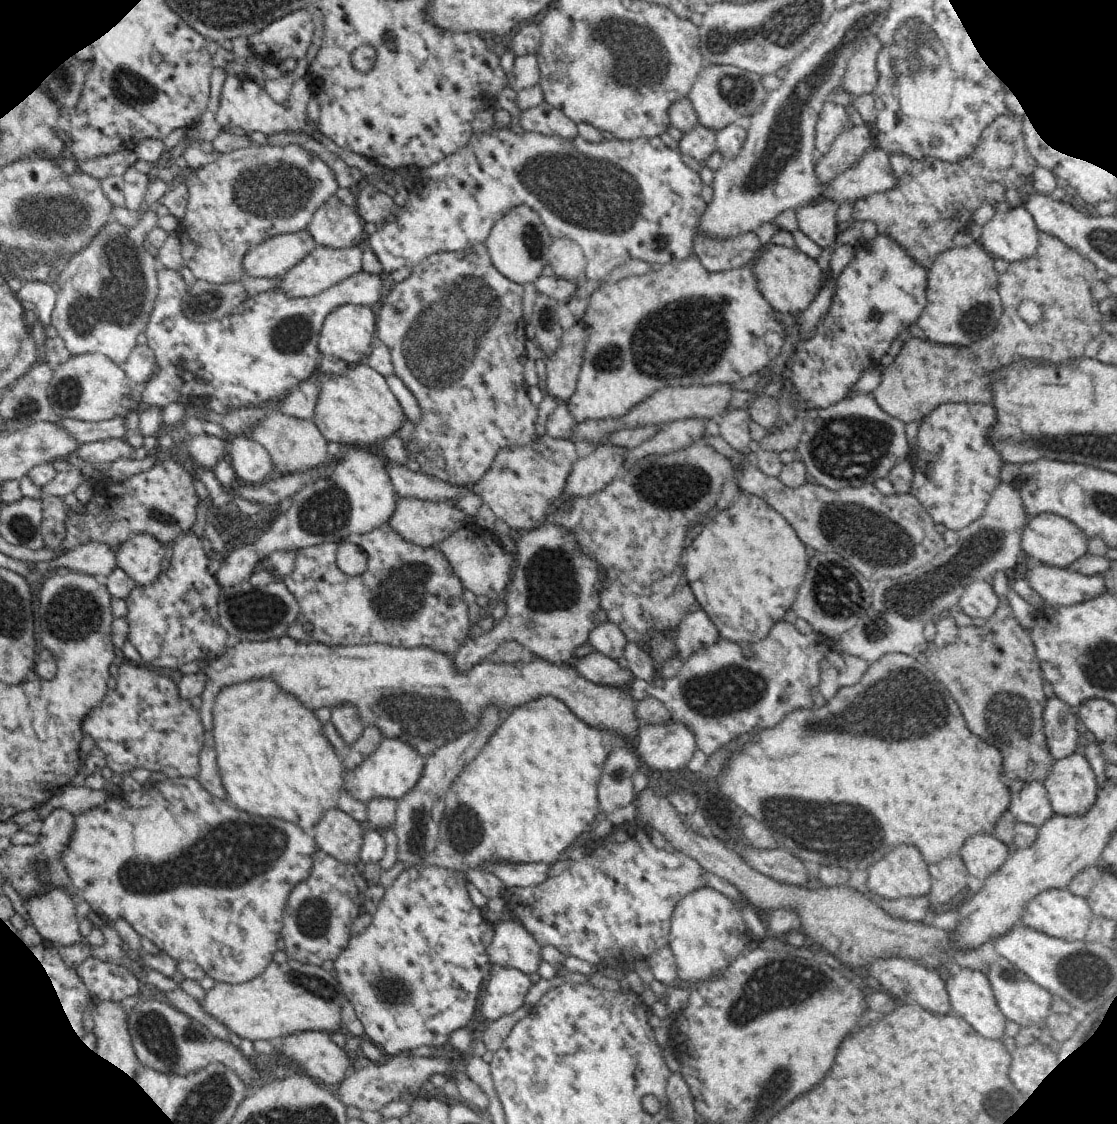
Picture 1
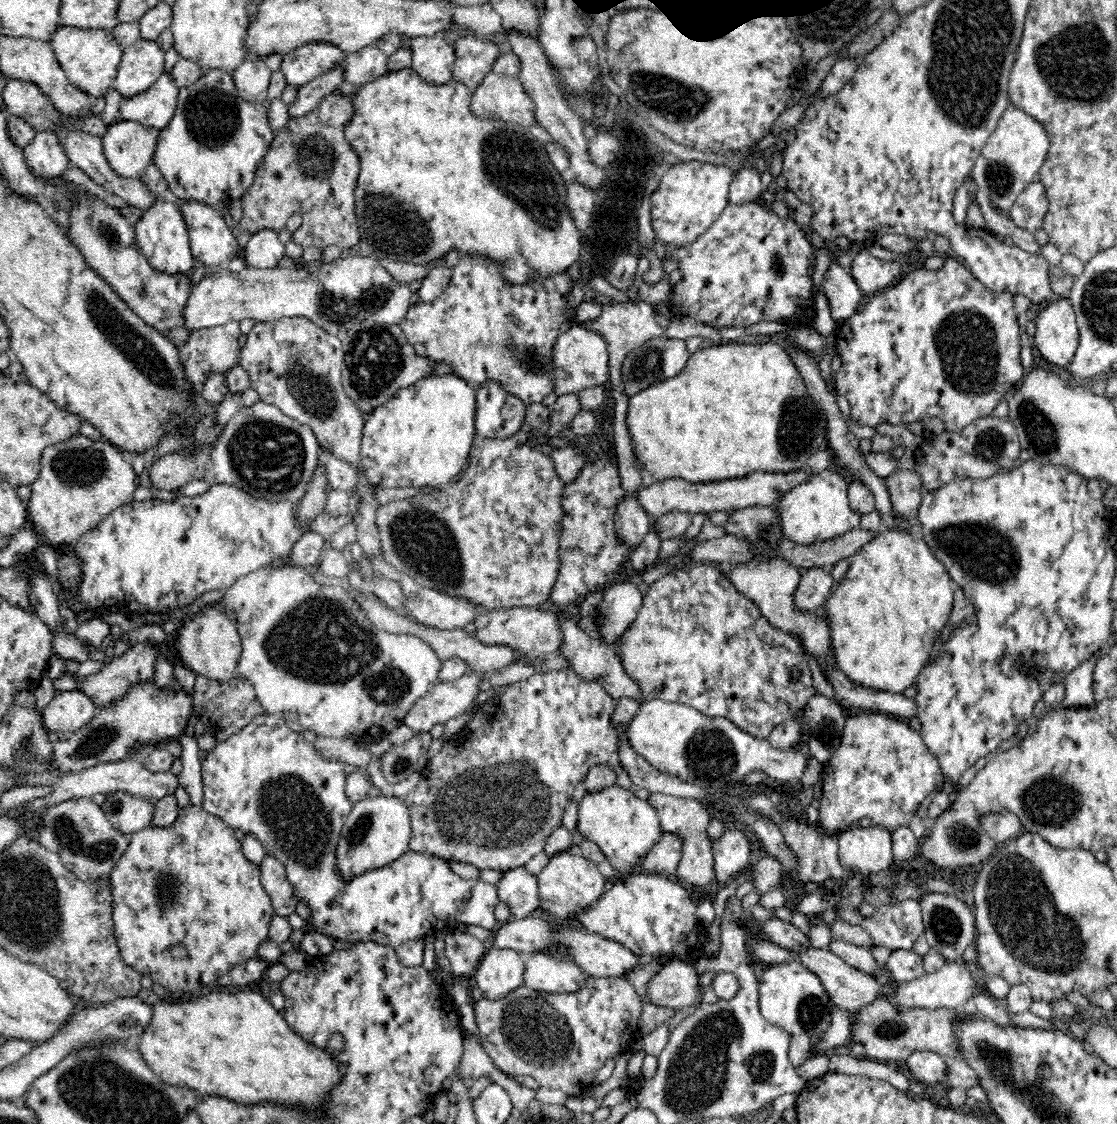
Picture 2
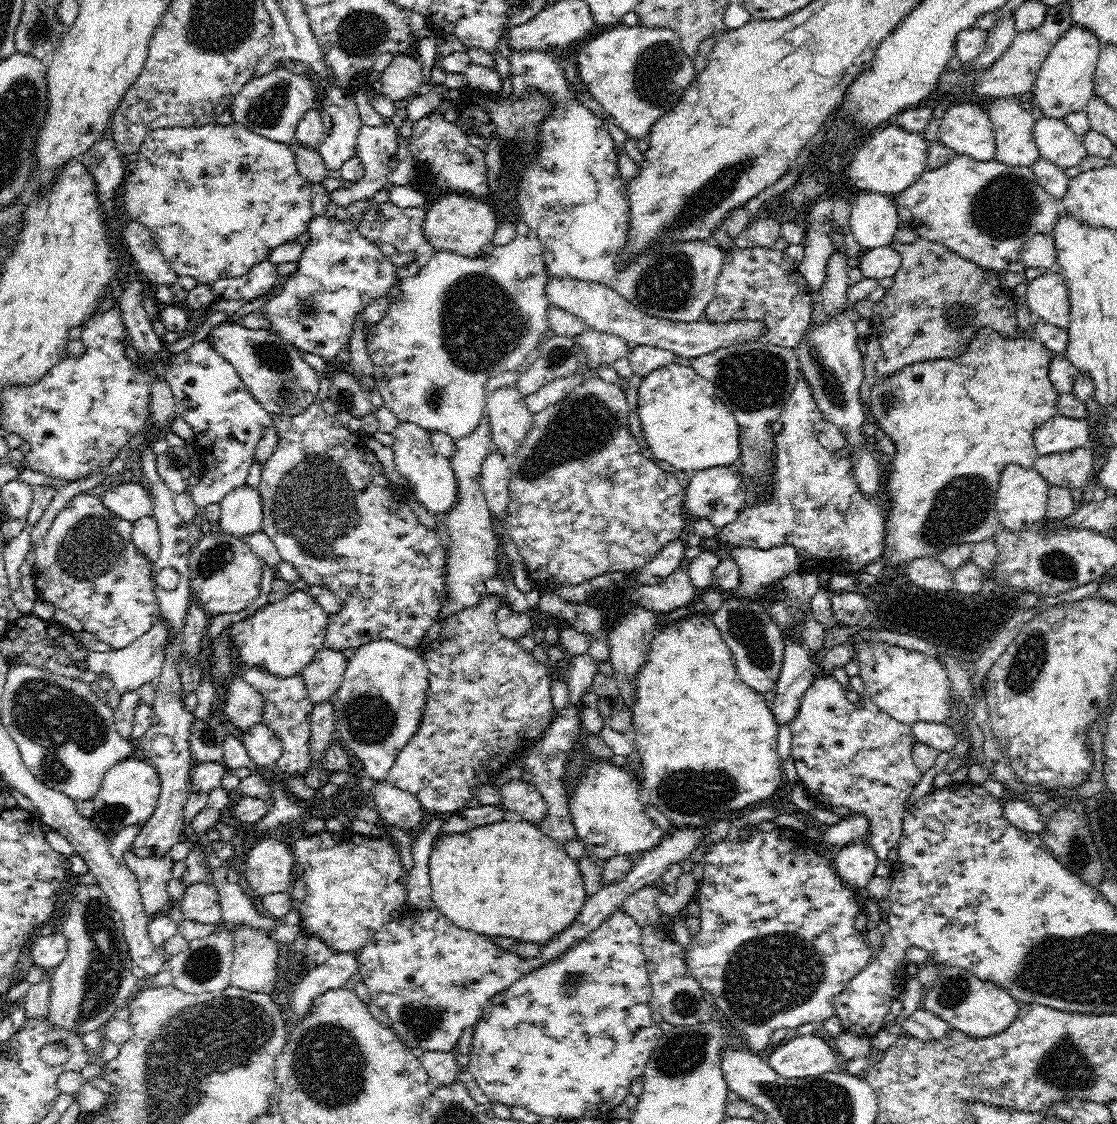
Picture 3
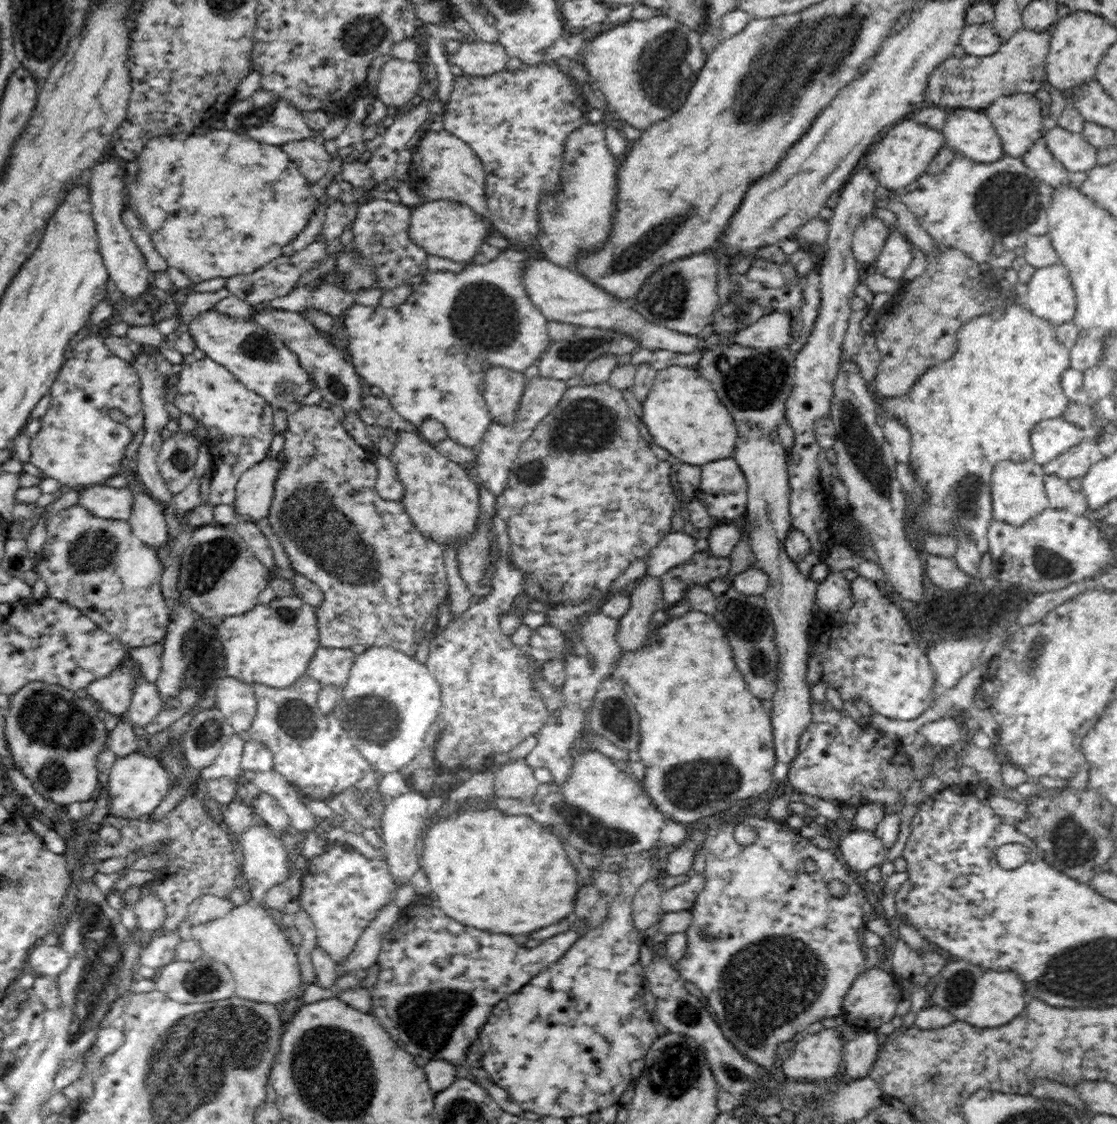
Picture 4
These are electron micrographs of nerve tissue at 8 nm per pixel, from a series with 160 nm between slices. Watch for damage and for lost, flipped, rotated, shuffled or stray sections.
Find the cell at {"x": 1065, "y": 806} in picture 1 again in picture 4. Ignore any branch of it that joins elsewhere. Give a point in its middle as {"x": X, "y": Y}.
{"x": 1050, "y": 294}

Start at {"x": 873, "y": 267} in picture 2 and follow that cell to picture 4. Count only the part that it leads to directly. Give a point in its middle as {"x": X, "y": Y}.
{"x": 863, "y": 851}

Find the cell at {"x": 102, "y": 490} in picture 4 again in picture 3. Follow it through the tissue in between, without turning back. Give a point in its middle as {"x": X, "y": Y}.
{"x": 131, "y": 502}

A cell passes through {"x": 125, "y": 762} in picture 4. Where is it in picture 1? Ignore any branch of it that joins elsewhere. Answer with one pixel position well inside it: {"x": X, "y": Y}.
{"x": 90, "y": 387}

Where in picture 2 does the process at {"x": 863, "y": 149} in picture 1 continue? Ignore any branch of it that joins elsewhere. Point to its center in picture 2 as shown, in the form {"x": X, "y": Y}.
{"x": 113, "y": 680}

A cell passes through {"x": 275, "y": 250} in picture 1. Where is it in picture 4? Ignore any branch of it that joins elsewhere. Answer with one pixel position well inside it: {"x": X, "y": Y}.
{"x": 148, "y": 521}

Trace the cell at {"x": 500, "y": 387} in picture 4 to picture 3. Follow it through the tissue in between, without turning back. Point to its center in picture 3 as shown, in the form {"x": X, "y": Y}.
{"x": 510, "y": 417}

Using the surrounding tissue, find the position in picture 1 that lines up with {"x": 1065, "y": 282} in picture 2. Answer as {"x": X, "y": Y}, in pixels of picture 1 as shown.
{"x": 360, "y": 1106}

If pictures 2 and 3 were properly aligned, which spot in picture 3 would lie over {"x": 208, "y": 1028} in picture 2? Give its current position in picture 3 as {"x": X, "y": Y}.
{"x": 89, "y": 216}

